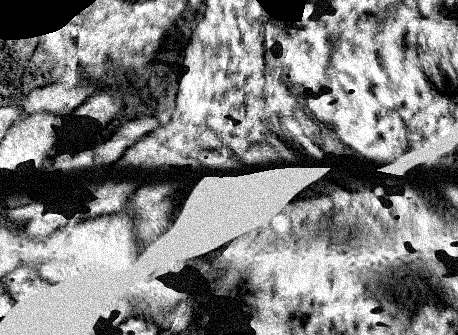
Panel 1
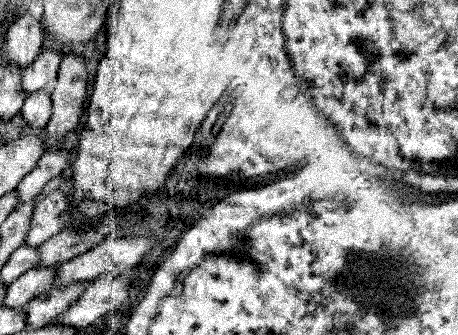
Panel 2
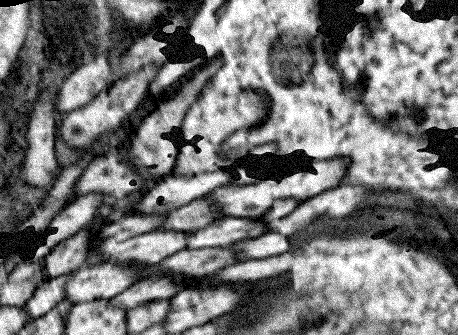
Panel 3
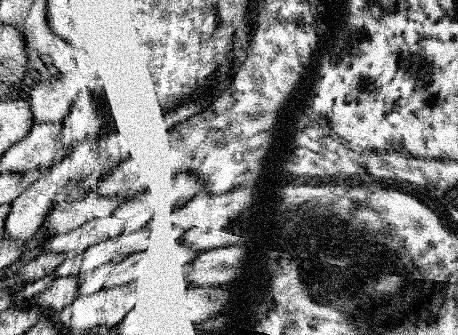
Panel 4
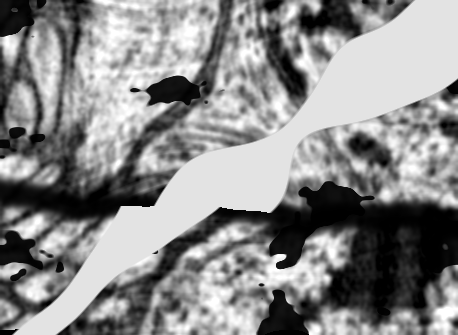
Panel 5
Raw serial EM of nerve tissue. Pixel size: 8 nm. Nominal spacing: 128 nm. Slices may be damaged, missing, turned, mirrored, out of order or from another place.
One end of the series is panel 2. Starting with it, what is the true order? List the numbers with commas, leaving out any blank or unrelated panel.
2, 5, 4, 1, 3

